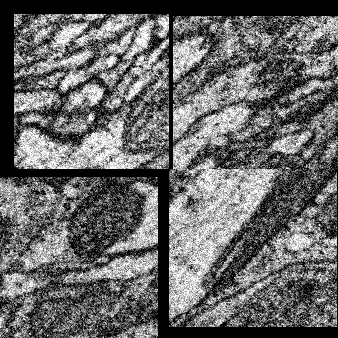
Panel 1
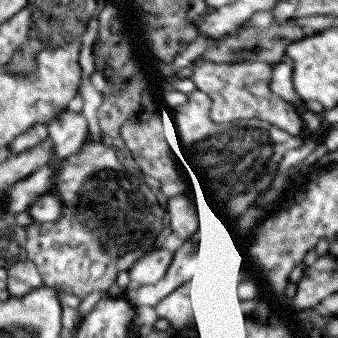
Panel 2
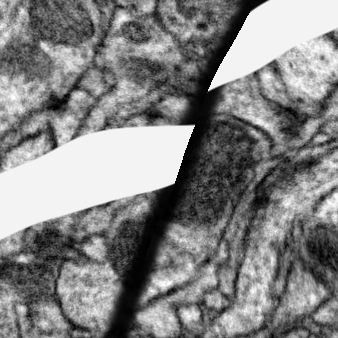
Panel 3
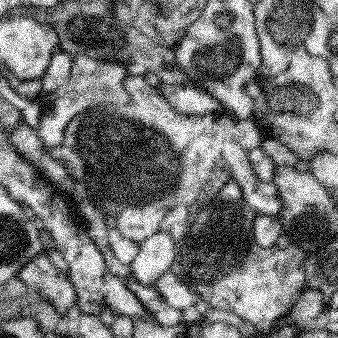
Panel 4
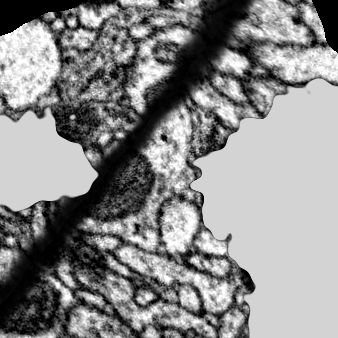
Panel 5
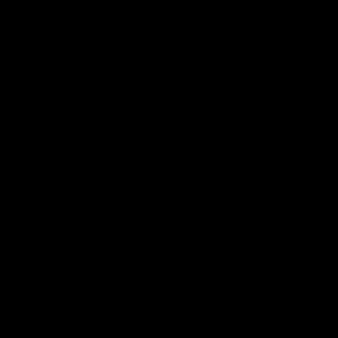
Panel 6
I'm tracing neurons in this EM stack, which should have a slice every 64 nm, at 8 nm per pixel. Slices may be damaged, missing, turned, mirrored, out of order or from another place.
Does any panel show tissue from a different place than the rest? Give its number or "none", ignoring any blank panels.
1

